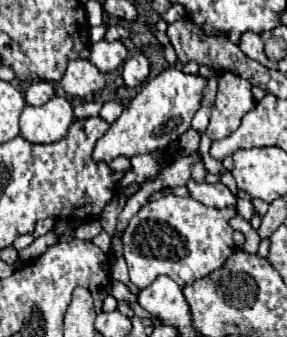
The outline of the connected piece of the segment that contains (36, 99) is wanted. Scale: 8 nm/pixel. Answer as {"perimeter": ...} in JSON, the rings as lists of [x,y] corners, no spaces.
{"perimeter":[[[37,80],[29,86],[27,94],[25,94],[25,100],[27,104],[31,106],[43,106],[45,102],[49,102],[51,98],[55,96],[55,88],[51,82],[43,82],[43,80]]]}

